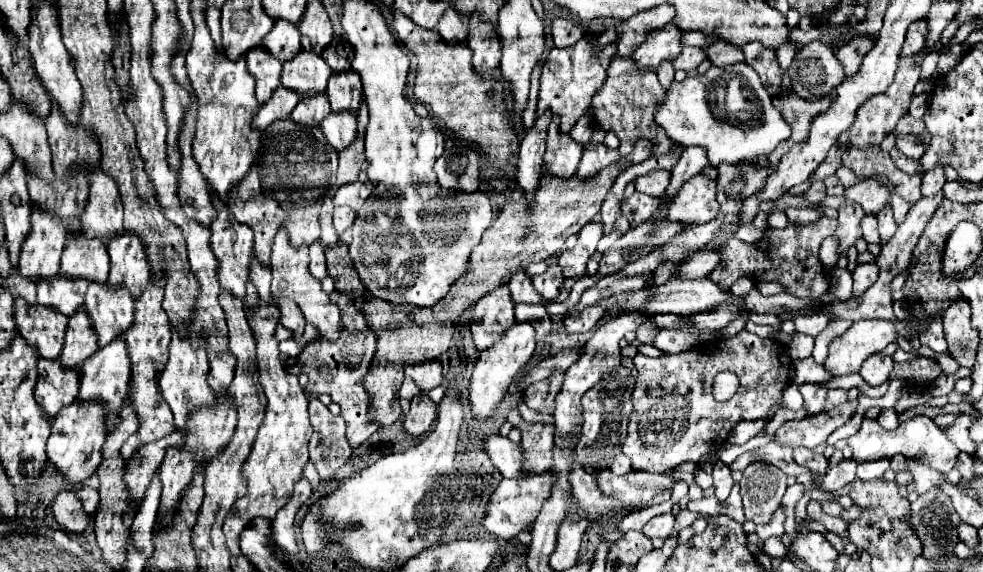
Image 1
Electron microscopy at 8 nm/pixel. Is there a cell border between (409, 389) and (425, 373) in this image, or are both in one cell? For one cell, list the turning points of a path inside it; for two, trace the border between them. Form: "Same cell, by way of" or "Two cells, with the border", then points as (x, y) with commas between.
Two cells, with the border (404, 377), (409, 376), (410, 378), (415, 380), (418, 383), (418, 386), (421, 386), (423, 388), (423, 392)

